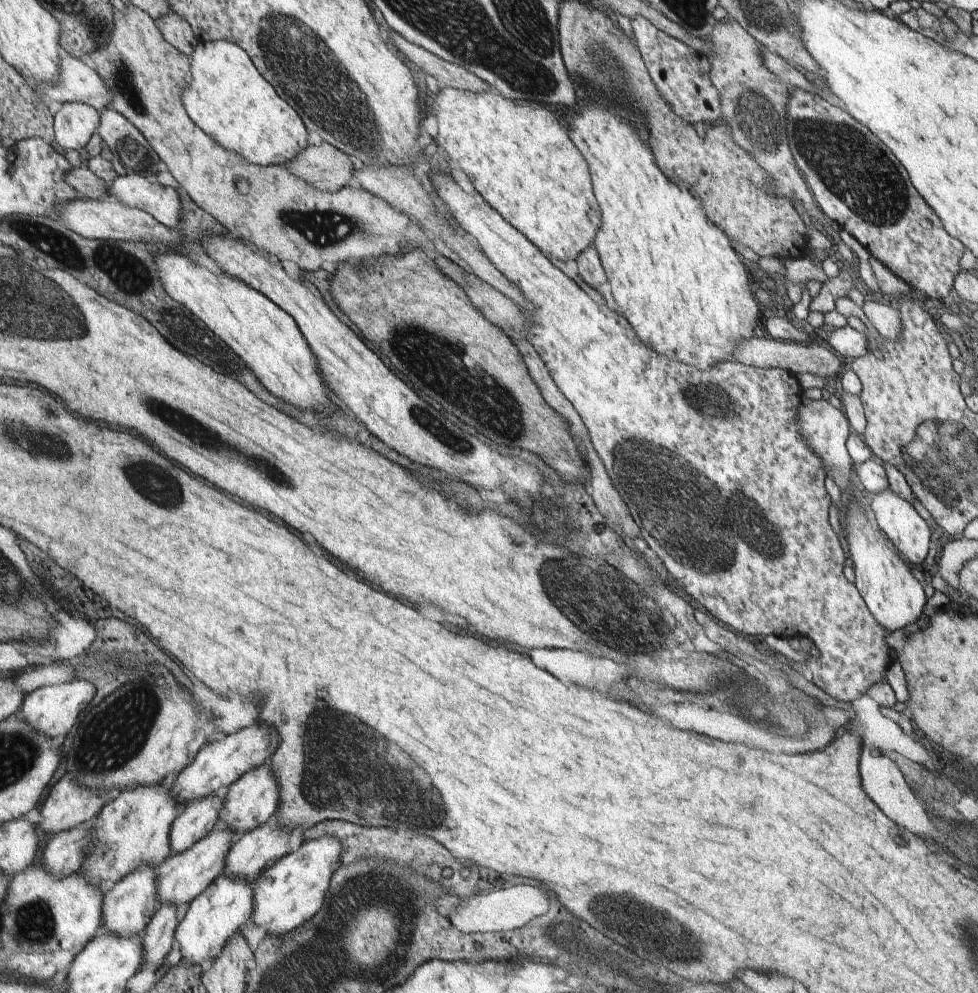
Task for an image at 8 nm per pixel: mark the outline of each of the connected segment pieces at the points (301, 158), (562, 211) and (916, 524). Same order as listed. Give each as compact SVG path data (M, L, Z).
M326 141L304 149L286 166L302 180L329 193L346 187L356 168L353 158Z
M452 87L442 88L441 92L438 95L431 96L429 102L429 114L434 114L438 117L438 135L437 141L439 145L445 150L446 154L456 160L460 164L460 168L464 171L464 174L468 176L471 180L474 188L488 201L489 205L492 205L511 225L515 225L521 233L524 233L524 236L528 237L528 240L531 240L546 256L551 256L556 258L556 260L562 260L566 262L568 260L576 260L577 256L585 251L588 247L592 247L595 244L595 236L599 234L599 228L603 227L603 218L602 213L600 212L600 207L597 198L594 193L594 182L591 180L591 169L590 165L587 163L586 157L583 153L580 152L580 149L575 145L572 140L572 131L569 131L568 124L564 124L564 120L560 120L560 112L554 112L555 108L553 106L544 106L542 108L536 108L536 104L516 104L516 100L510 100L506 97L503 97L498 92L486 91L484 93L473 93L472 91L464 91L462 89L453 89Z
M889 486L871 494L870 503L879 529L884 532L886 538L897 548L904 560L912 566L920 566L926 558L932 536L928 524L920 517L914 505L896 494Z

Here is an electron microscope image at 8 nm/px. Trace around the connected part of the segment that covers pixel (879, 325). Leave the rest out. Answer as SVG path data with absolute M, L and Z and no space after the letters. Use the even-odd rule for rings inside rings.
M869 299L861 308L880 336L893 341L899 337L901 318L895 305L888 306Z

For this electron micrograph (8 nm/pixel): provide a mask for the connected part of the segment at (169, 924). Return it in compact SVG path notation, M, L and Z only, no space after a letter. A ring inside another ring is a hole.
M162 903L154 918L140 934L143 942L142 969L154 966L157 971L172 950L177 924L181 919L178 908Z

